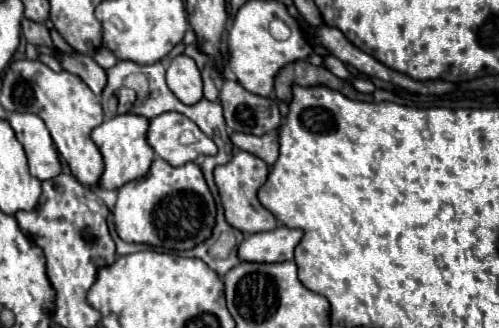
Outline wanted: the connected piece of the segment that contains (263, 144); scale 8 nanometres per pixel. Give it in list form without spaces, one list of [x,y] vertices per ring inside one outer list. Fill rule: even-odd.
[[[234,132],[234,134],[230,134],[230,140],[236,148],[262,158],[268,166],[272,166],[278,158],[278,136],[276,136],[276,132],[266,132],[264,136]]]

